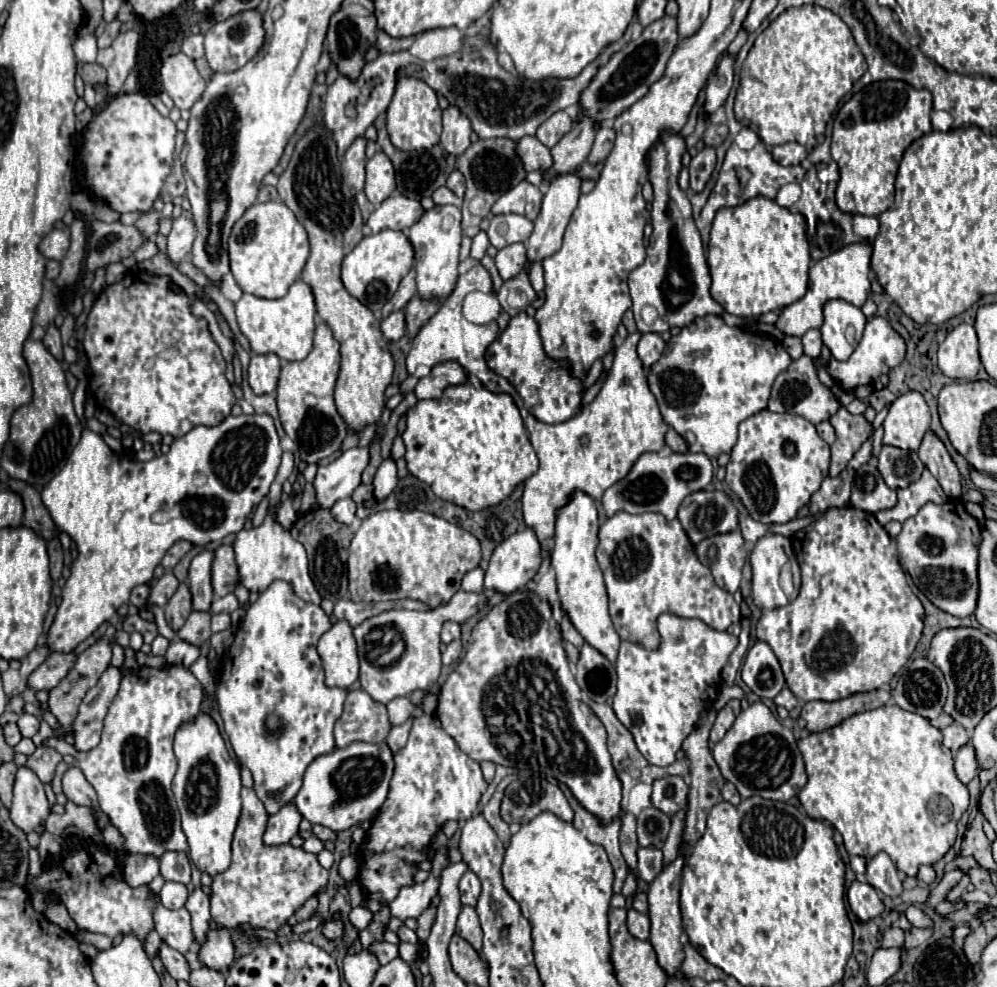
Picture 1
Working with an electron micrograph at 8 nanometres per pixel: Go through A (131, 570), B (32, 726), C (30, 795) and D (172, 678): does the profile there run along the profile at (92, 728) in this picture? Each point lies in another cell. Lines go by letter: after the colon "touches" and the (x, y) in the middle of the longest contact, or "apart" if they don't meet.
A: apart
B: apart
C: apart
D: touches (104, 718)

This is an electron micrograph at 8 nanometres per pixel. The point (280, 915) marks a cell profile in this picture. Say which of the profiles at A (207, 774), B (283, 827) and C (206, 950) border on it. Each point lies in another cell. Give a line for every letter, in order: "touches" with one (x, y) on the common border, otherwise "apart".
A: touches (233, 834)
B: touches (268, 845)
C: touches (223, 924)

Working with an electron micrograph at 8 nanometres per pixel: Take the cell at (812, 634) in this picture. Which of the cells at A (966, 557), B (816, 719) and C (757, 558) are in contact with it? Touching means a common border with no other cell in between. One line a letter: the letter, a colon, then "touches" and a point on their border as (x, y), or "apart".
A: touches (900, 563)
B: touches (844, 698)
C: touches (781, 606)

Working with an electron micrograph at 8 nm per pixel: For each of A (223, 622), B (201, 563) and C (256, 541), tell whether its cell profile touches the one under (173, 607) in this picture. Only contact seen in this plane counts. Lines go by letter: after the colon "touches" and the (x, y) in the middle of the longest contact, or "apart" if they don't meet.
A: apart
B: touches (190, 594)
C: apart

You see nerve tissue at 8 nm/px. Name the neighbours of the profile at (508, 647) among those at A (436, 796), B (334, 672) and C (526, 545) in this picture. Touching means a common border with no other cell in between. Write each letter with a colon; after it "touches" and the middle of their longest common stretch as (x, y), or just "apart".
A: touches (458, 745)
B: apart
C: touches (515, 590)

